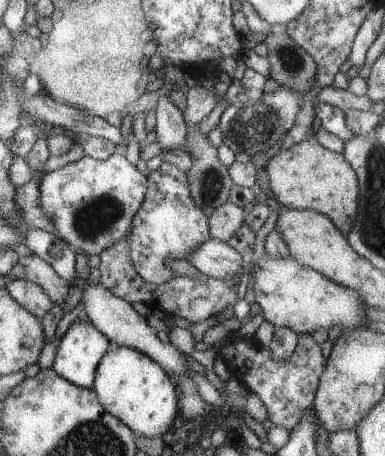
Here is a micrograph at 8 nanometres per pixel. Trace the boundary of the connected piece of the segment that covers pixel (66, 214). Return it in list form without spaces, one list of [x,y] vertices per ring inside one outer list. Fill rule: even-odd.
[[[117,149],[107,160],[94,160],[85,155],[76,162],[46,173],[39,184],[40,206],[54,224],[53,236],[66,242],[75,252],[84,252],[89,257],[100,255],[102,250],[130,234],[134,216],[140,210],[147,190],[147,176],[128,161],[125,152]]]

